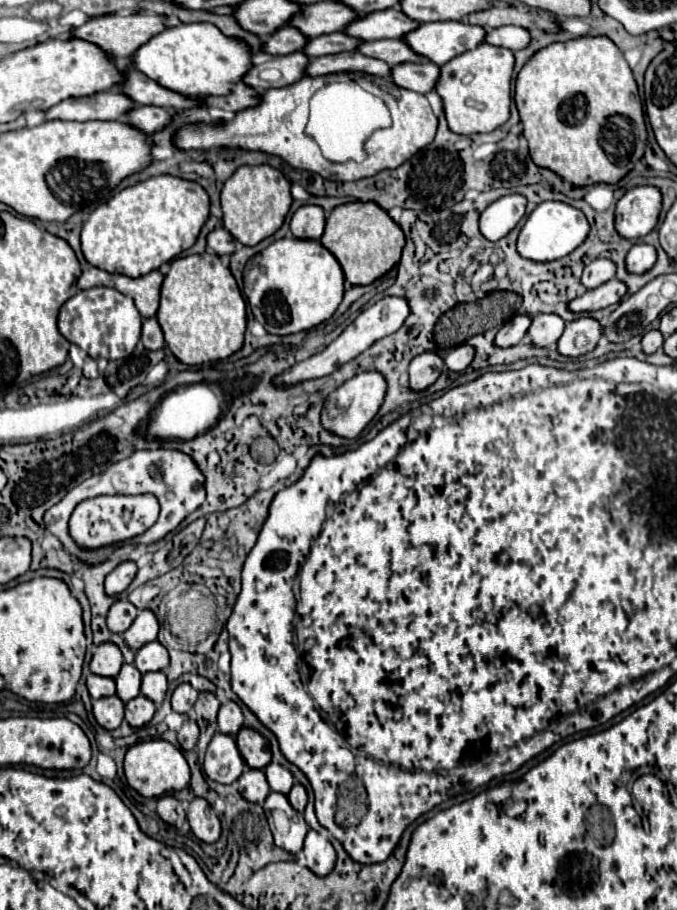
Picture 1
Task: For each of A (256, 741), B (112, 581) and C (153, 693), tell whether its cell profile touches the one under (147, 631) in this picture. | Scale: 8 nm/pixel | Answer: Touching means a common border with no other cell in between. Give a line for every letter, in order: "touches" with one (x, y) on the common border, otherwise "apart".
A: apart
B: apart
C: apart

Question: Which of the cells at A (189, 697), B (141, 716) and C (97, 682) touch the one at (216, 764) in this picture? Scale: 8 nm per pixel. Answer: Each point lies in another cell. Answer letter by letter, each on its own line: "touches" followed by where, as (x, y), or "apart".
A: apart
B: apart
C: apart

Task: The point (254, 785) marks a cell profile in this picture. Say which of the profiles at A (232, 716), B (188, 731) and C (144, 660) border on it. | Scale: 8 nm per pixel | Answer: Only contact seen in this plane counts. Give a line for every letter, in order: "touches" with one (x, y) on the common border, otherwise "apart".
A: apart
B: apart
C: apart

